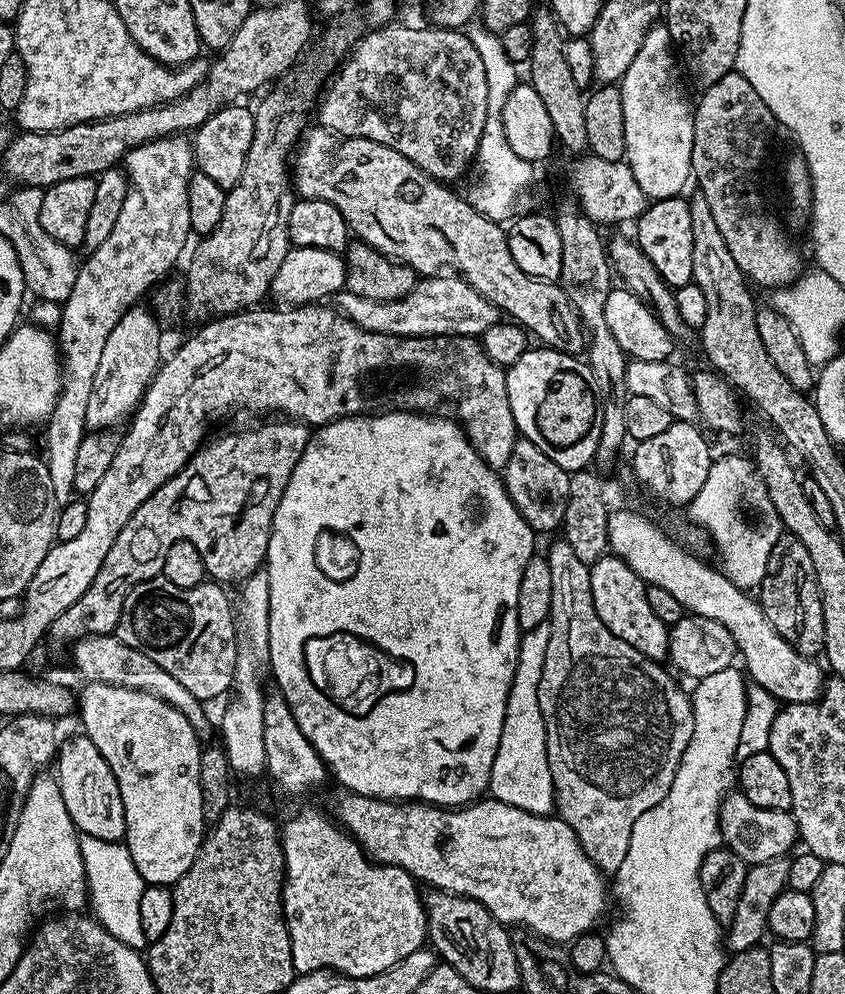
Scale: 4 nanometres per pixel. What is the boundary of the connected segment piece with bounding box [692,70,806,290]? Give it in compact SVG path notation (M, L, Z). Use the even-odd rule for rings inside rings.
M731 70L720 79L718 82L709 88L699 93L700 101L695 101L694 111L692 114L692 121L694 122L694 150L692 151L692 180L695 187L702 194L706 194L706 203L710 205L710 210L714 217L714 223L718 226L718 230L722 234L723 240L726 242L726 247L730 250L730 254L734 257L734 262L738 262L738 270L742 270L744 279L751 282L757 289L768 288L767 290L775 290L778 288L786 287L789 284L795 283L799 279L801 273L805 271L806 265L804 265L804 256L800 253L800 248L794 241L788 240L789 229L775 216L774 213L768 212L768 208L764 205L764 192L760 189L760 167L768 160L768 147L772 144L772 128L774 129L775 120L773 118L773 112L766 102L762 101L762 98L755 93L754 86L747 82L744 75L735 70Z

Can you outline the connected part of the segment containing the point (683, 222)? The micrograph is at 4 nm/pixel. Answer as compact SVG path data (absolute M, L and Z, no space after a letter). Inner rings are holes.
M683 195L653 200L634 221L636 245L654 262L654 270L662 274L668 287L675 290L692 283L694 270L694 226L690 226L690 206Z

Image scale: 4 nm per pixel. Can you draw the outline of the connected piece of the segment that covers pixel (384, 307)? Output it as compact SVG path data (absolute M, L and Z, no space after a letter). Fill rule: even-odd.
M437 274L417 279L414 290L400 300L375 300L362 298L350 291L336 293L334 304L344 317L357 324L362 330L370 330L374 334L390 334L391 336L471 336L479 338L490 326L494 326L501 319L500 309L495 308L486 298L474 290L463 278L455 274Z

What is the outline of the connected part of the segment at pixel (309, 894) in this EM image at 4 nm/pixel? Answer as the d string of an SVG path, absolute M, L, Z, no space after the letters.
M300 808L285 824L280 832L280 845L284 851L284 921L290 934L292 961L297 973L331 970L343 972L346 976L373 976L385 972L394 962L402 962L406 954L414 954L414 950L425 947L428 938L428 914L424 910L421 889L415 876L393 864L377 864L368 859L360 843L335 823L327 811L319 812L316 808Z

